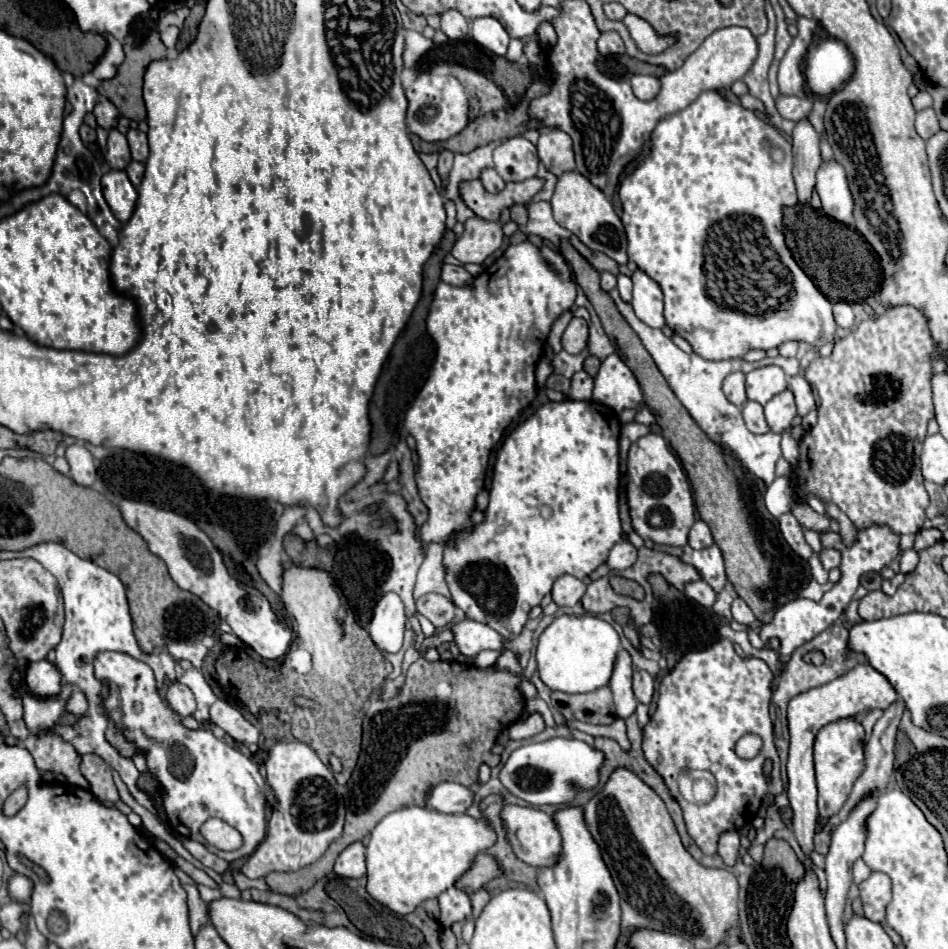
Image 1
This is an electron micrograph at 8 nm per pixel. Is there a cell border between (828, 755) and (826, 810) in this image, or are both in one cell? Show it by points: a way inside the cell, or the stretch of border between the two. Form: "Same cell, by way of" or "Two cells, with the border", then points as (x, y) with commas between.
Same cell, by way of (830, 770), (839, 786), (827, 811)

